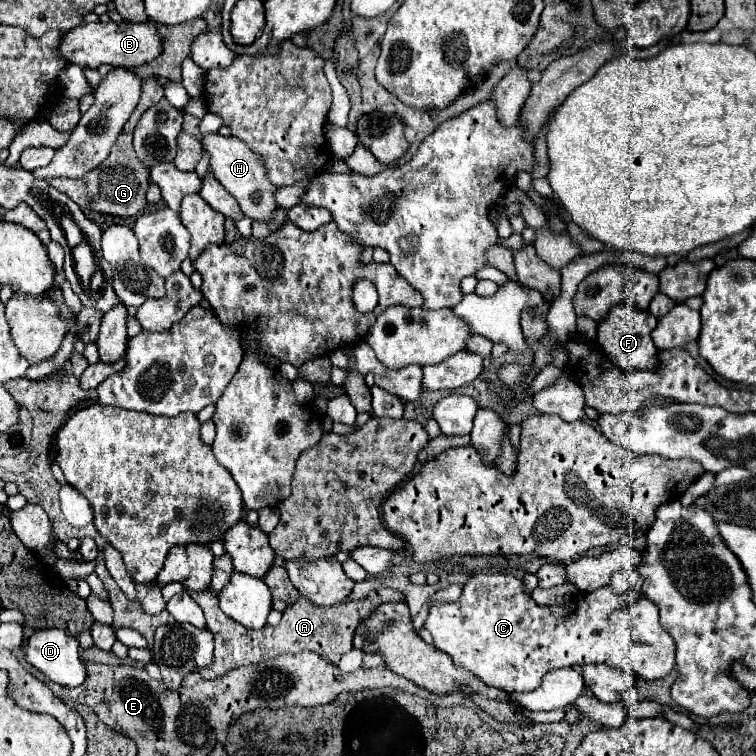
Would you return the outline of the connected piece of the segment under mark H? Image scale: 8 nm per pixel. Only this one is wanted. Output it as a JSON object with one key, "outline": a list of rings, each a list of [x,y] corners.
{"outline":[[[203,134],[201,146],[209,154],[209,168],[215,174],[215,178],[231,192],[231,196],[239,202],[245,216],[253,220],[269,220],[273,210],[277,208],[277,202],[273,198],[275,186],[269,182],[265,174],[265,166],[261,158],[241,140],[237,138],[225,138],[221,134]]]}

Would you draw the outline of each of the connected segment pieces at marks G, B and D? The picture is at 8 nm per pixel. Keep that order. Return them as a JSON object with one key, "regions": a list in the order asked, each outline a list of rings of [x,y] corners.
{"regions":[[[[149,76],[143,82],[143,94],[139,100],[139,108],[135,108],[135,112],[131,114],[131,118],[127,120],[123,132],[119,134],[109,158],[95,170],[87,172],[87,176],[79,178],[79,180],[67,180],[67,178],[57,178],[57,180],[49,180],[49,184],[61,192],[65,192],[67,196],[71,196],[71,200],[75,200],[75,204],[79,204],[83,210],[89,208],[93,212],[101,212],[101,214],[111,214],[111,216],[121,216],[121,218],[129,218],[135,216],[137,212],[141,212],[147,204],[145,200],[145,192],[149,186],[149,172],[147,168],[137,160],[131,138],[133,138],[133,128],[139,122],[139,118],[143,116],[145,108],[149,108],[153,102],[163,98],[163,86],[159,84],[157,76]]],[[[151,20],[141,22],[141,24],[131,24],[131,22],[101,24],[97,22],[97,24],[77,26],[69,30],[63,38],[61,52],[71,64],[79,64],[79,66],[99,68],[101,64],[109,64],[109,66],[135,68],[135,66],[143,66],[155,60],[163,52],[163,36],[159,34],[157,24]]],[[[59,628],[35,630],[25,646],[25,660],[51,682],[75,688],[85,680],[85,664],[79,658],[79,642]]]]}

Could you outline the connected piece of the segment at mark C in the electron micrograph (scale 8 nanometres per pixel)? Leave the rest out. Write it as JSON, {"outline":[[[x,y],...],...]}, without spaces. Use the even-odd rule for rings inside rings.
{"outline":[[[477,574],[473,576],[465,588],[463,596],[451,604],[435,604],[429,610],[429,618],[425,628],[433,636],[433,646],[451,656],[457,668],[465,668],[483,680],[491,688],[513,692],[533,692],[543,676],[549,670],[565,668],[565,666],[583,666],[583,664],[603,664],[607,656],[607,636],[609,636],[609,614],[621,606],[635,602],[639,594],[631,590],[625,596],[617,596],[611,586],[605,586],[595,592],[579,594],[579,602],[569,602],[563,606],[537,606],[531,596],[523,592],[521,580],[511,574]],[[551,610],[567,610],[565,622],[549,624]]]}

